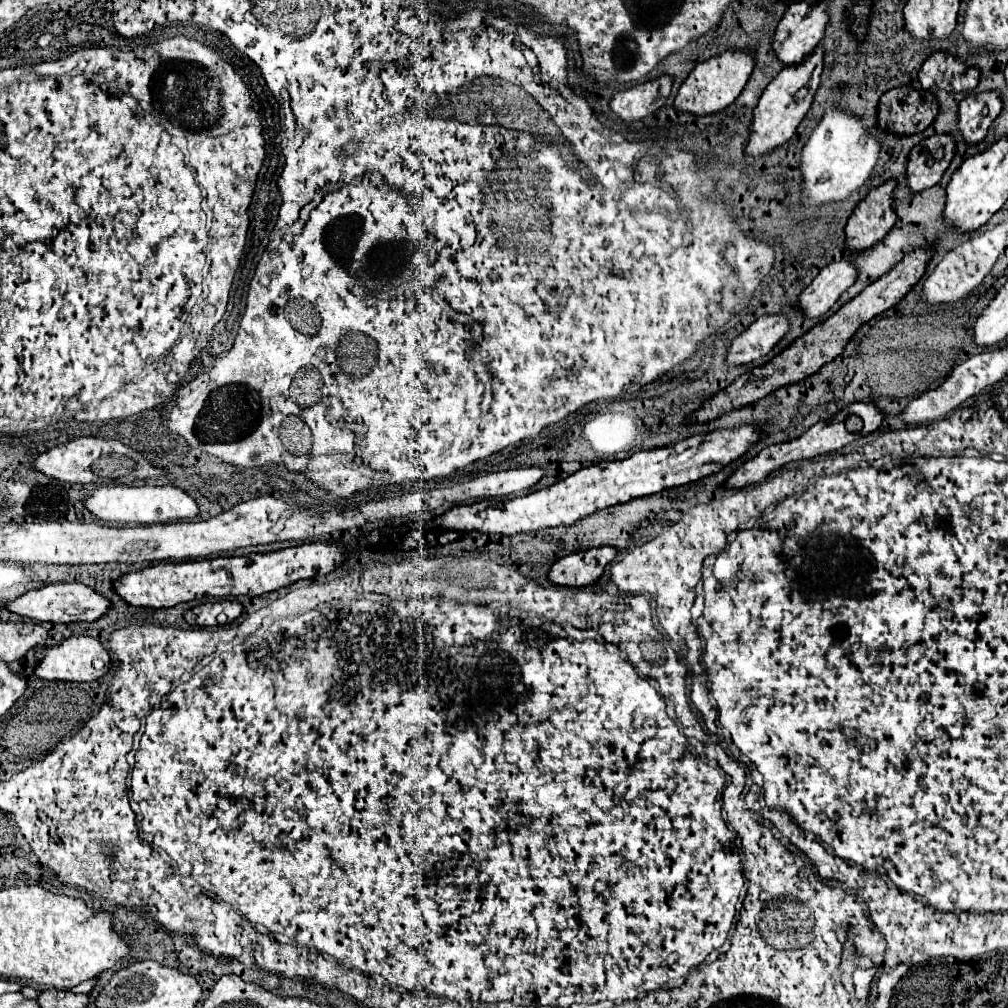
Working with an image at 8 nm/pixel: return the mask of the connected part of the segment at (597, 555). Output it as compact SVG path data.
M599 546L585 552L569 554L565 558L559 558L551 566L549 580L553 584L571 586L571 588L591 586L601 578L605 566L613 562L615 556L617 556L617 548L613 546Z

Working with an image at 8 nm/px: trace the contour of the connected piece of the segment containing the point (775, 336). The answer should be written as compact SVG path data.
M783 314L761 316L733 340L727 352L727 360L731 364L751 364L753 360L769 354L787 332L789 320Z

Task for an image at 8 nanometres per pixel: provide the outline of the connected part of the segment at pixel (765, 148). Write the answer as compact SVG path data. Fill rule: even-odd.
M819 44L809 56L805 56L803 62L799 64L789 64L785 66L777 78L765 88L755 112L753 112L753 122L751 122L751 136L747 140L747 152L751 156L757 156L757 154L765 154L777 146L781 146L783 142L787 142L797 126L801 124L801 120L805 118L807 110L811 108L811 102L813 102L813 96L821 84L821 72L823 72L823 54L825 54L825 48ZM801 88L807 88L807 94L805 98L799 98L795 100L793 96L801 90Z

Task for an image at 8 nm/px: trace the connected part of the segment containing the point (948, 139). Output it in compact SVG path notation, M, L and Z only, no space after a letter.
M935 134L919 142L909 154L909 188L919 190L937 184L955 156L955 144L957 140L953 134Z

